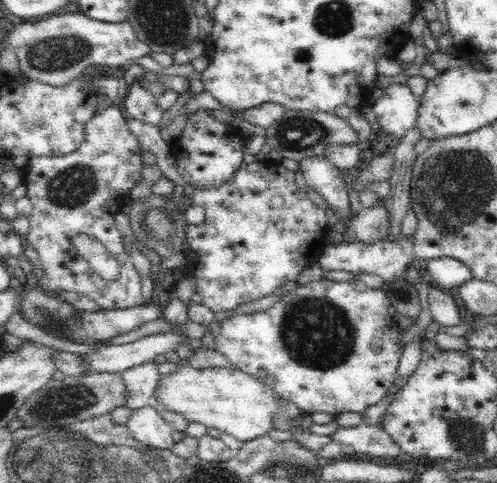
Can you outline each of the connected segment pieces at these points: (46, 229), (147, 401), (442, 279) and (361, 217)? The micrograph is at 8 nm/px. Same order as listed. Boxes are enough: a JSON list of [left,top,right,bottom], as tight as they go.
[[19,106,144,310],[121,361,160,409],[426,257,473,290],[348,203,389,244]]

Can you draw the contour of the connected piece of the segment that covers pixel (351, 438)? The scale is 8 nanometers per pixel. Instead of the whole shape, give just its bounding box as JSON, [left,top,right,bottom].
[329,422,402,457]

